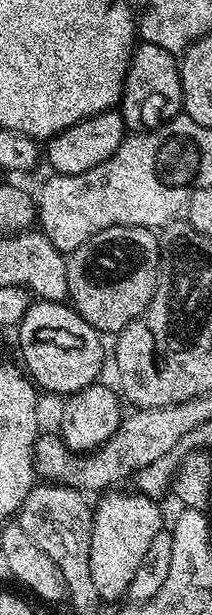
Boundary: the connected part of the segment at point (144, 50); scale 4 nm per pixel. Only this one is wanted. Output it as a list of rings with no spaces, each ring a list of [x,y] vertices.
[[[136,43],[123,83],[121,111],[124,125],[132,133],[146,132],[148,128],[161,126],[165,121],[180,115],[182,107],[183,91],[176,57],[161,46]]]

